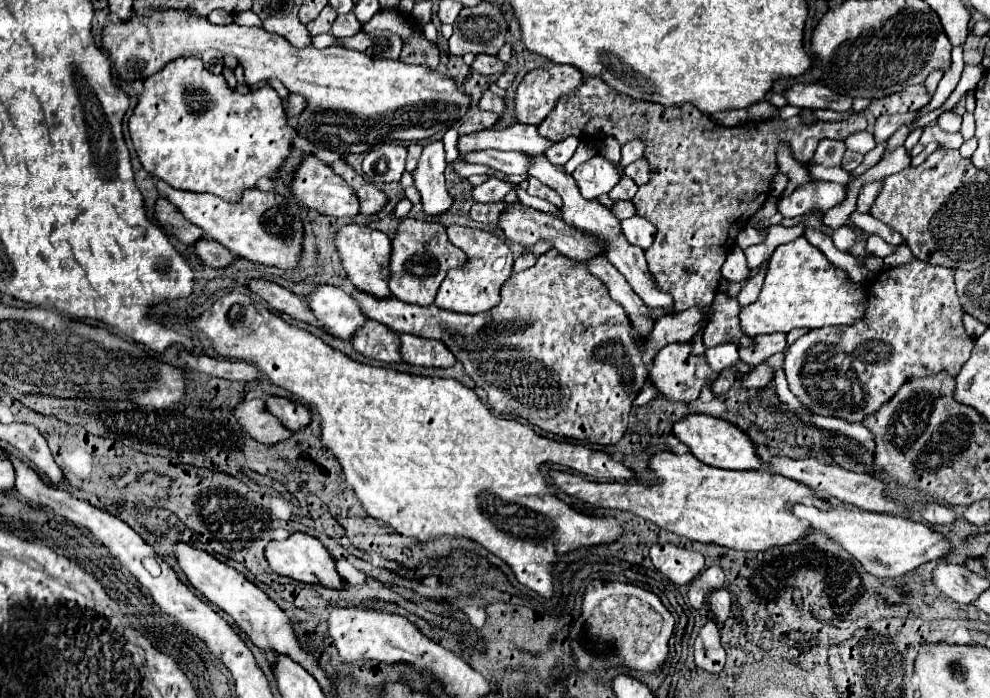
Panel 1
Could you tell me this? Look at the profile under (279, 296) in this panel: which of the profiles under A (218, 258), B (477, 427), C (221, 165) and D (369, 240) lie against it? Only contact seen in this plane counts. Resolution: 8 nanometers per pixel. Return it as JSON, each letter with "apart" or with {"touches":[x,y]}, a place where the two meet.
{"A":"apart","B":{"touches":[271,309]},"C":"apart","D":"apart"}

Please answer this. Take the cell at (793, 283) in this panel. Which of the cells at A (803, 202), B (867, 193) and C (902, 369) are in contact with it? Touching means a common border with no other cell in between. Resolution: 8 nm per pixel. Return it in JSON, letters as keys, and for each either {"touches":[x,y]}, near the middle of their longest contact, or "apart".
{"A":"apart","B":"apart","C":{"touches":[846,324]}}

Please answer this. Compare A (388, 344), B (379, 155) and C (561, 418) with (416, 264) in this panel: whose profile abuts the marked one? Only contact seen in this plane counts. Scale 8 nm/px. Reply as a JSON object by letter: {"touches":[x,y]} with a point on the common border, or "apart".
{"A":"apart","B":"apart","C":{"touches":[411,304]}}

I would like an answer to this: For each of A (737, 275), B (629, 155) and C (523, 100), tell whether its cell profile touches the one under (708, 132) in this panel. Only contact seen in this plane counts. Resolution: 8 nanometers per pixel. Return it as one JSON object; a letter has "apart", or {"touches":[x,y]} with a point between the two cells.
{"A":{"touches":[724,260]},"B":{"touches":[634,139]},"C":{"touches":[561,97]}}

